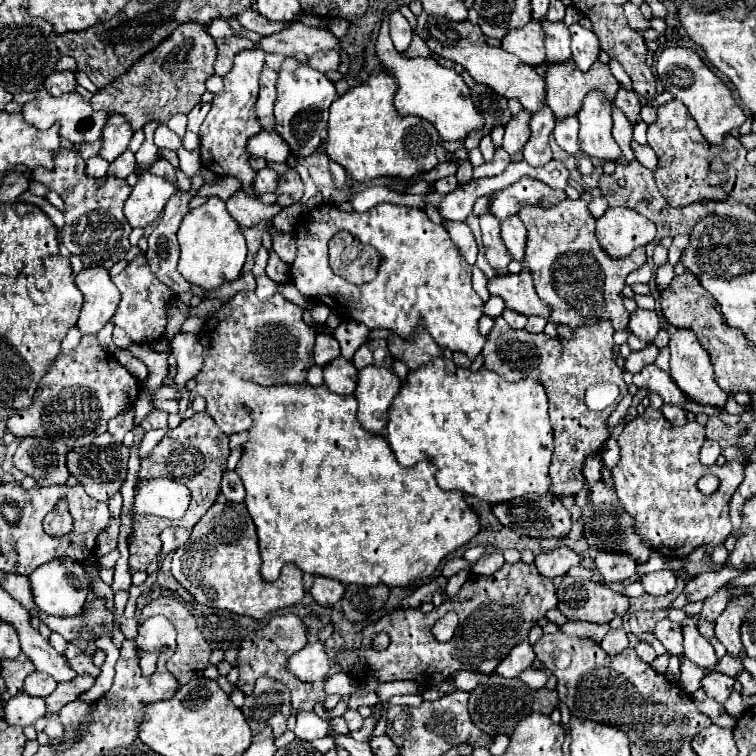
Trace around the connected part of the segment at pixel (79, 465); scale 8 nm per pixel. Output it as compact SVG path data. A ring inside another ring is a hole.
M80 447L70 449L68 469L84 485L86 493L96 501L108 501L120 491L120 485L128 473L130 447Z

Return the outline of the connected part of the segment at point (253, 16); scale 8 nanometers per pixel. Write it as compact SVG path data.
M248 9L248 11L242 11L242 13L238 15L238 21L240 21L246 29L250 29L250 31L256 31L256 33L260 33L260 35L272 35L272 33L284 29L286 25L298 21L298 17L294 17L292 21L268 21L268 19L264 19L264 17L260 17L260 13L256 13L254 9Z

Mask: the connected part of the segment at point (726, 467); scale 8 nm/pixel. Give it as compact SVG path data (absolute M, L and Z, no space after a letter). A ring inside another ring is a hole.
M646 407L642 415L632 419L622 435L618 437L620 443L620 463L612 469L612 479L614 479L614 489L620 499L622 509L634 519L634 533L638 537L644 537L658 553L670 559L684 559L688 553L692 553L700 545L722 545L726 537L732 533L730 517L728 517L728 501L732 493L738 489L742 475L740 475L740 463L738 461L726 461L722 467L712 465L704 467L698 461L700 447L706 439L704 425L690 421L684 427L674 427L670 425L662 411L656 411L652 407ZM702 475L718 475L720 487L714 495L704 495L696 487L698 479Z

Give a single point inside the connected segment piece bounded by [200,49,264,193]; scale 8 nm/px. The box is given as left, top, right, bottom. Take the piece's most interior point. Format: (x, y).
(232, 120)

